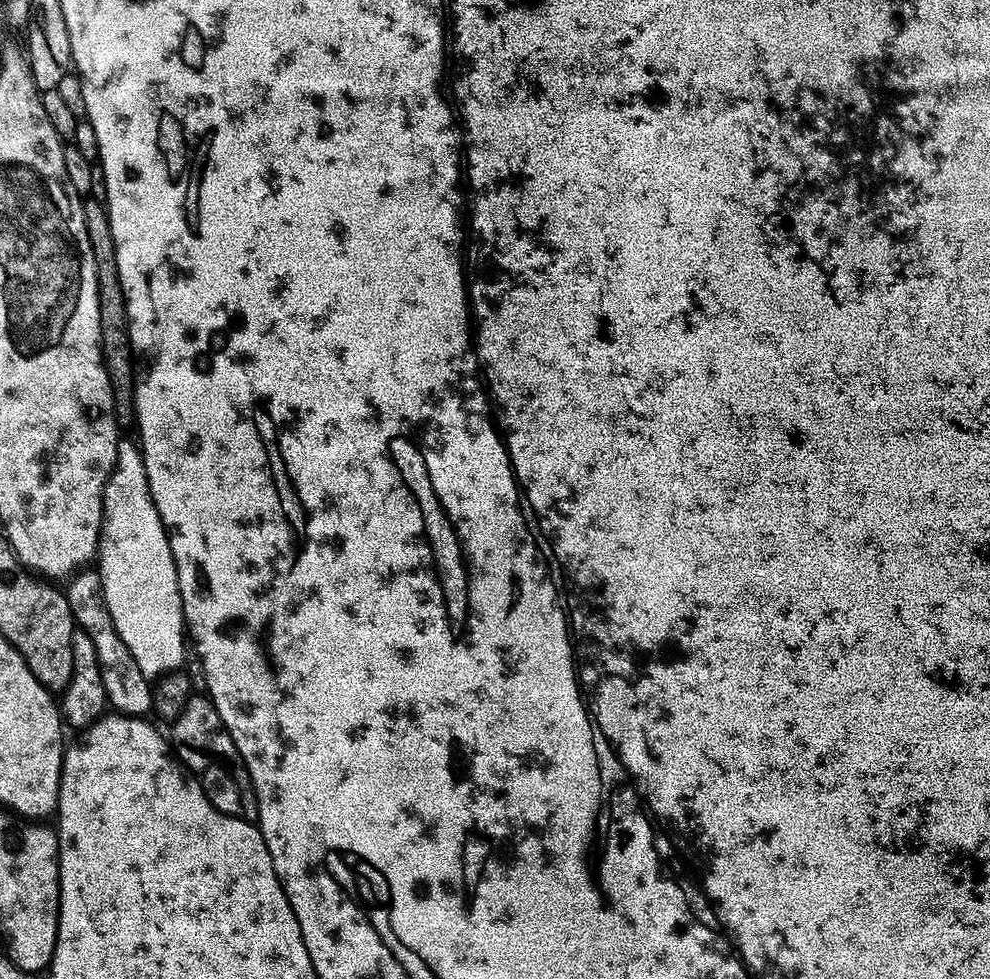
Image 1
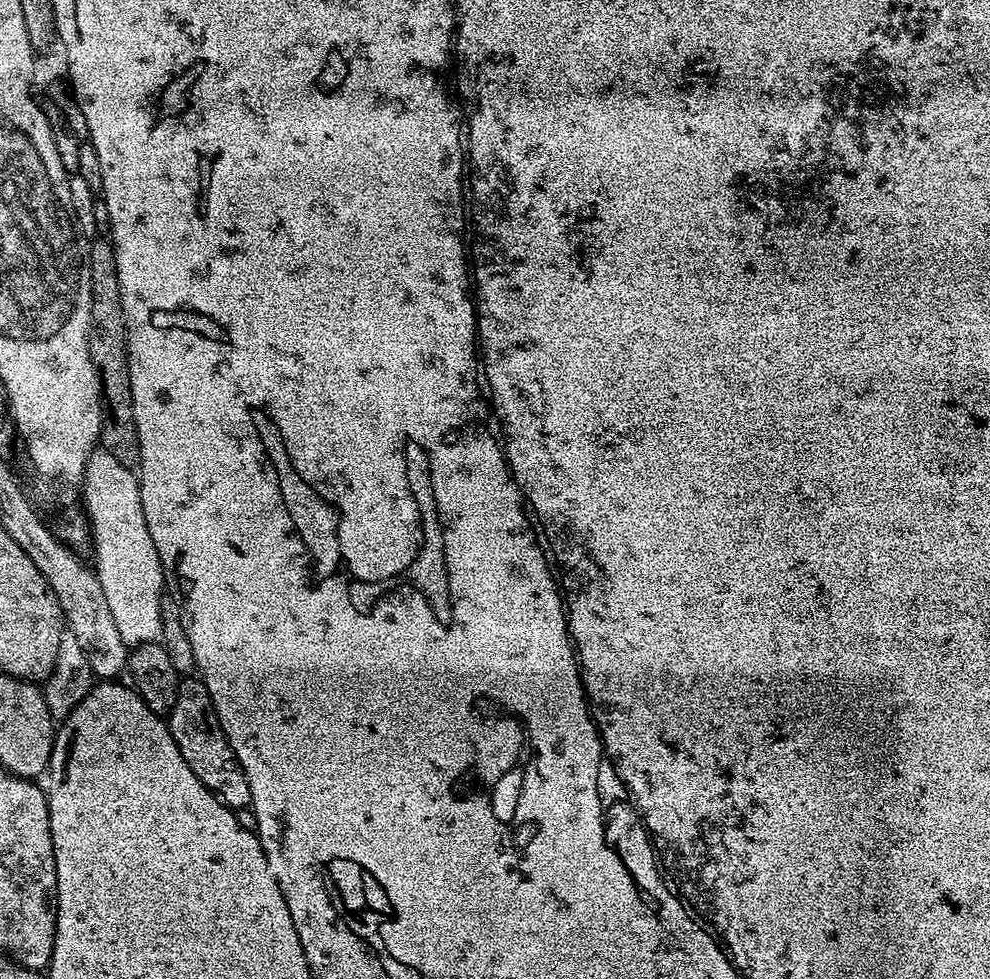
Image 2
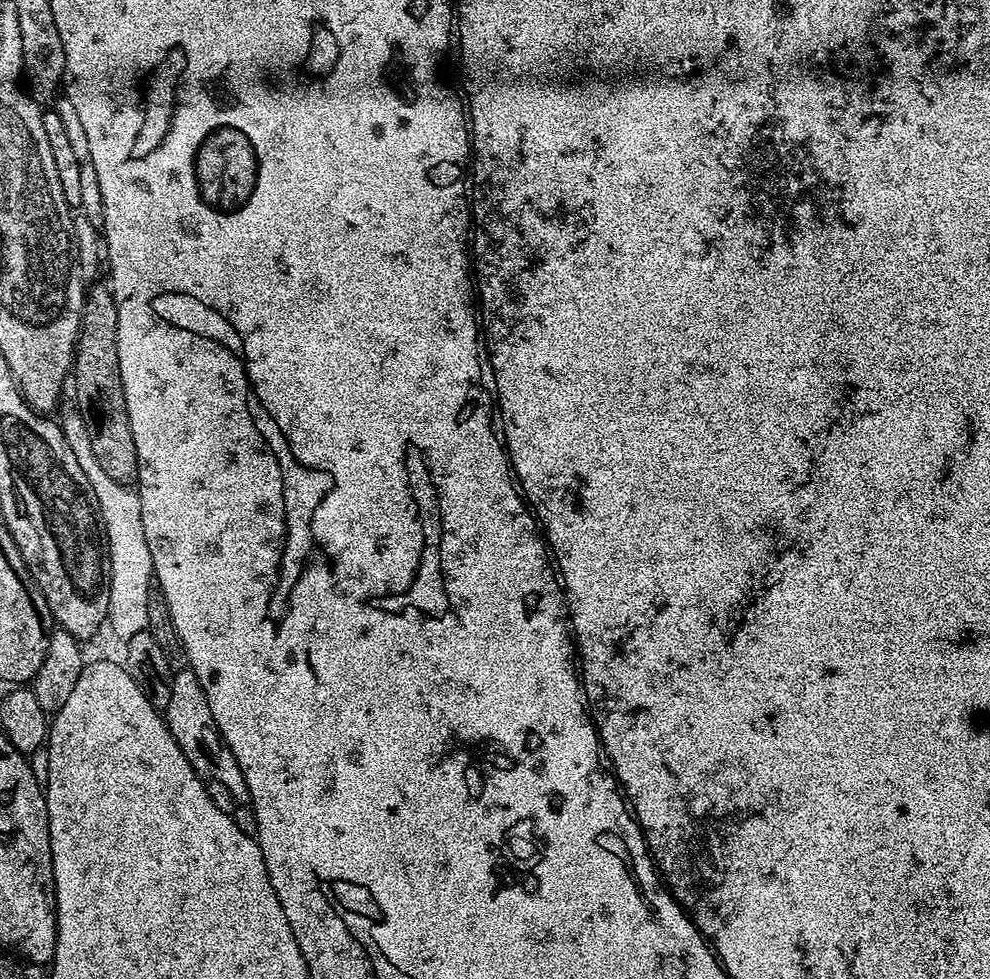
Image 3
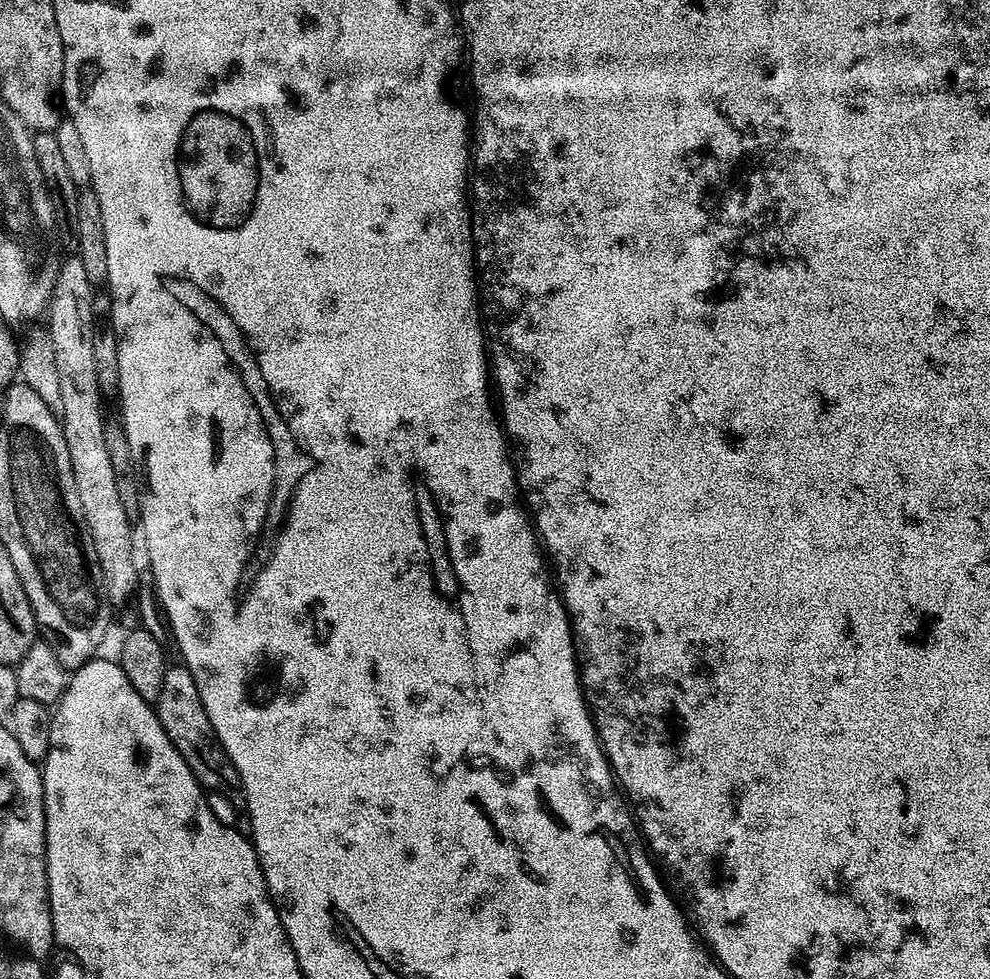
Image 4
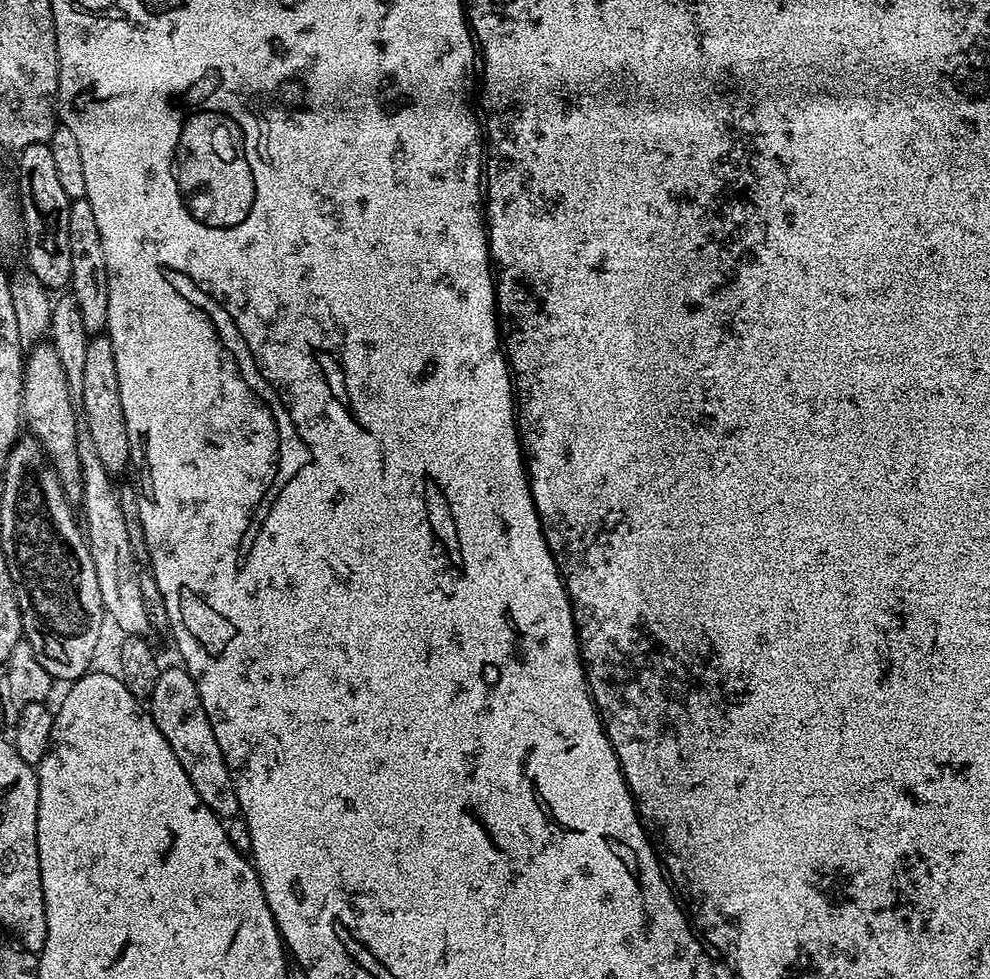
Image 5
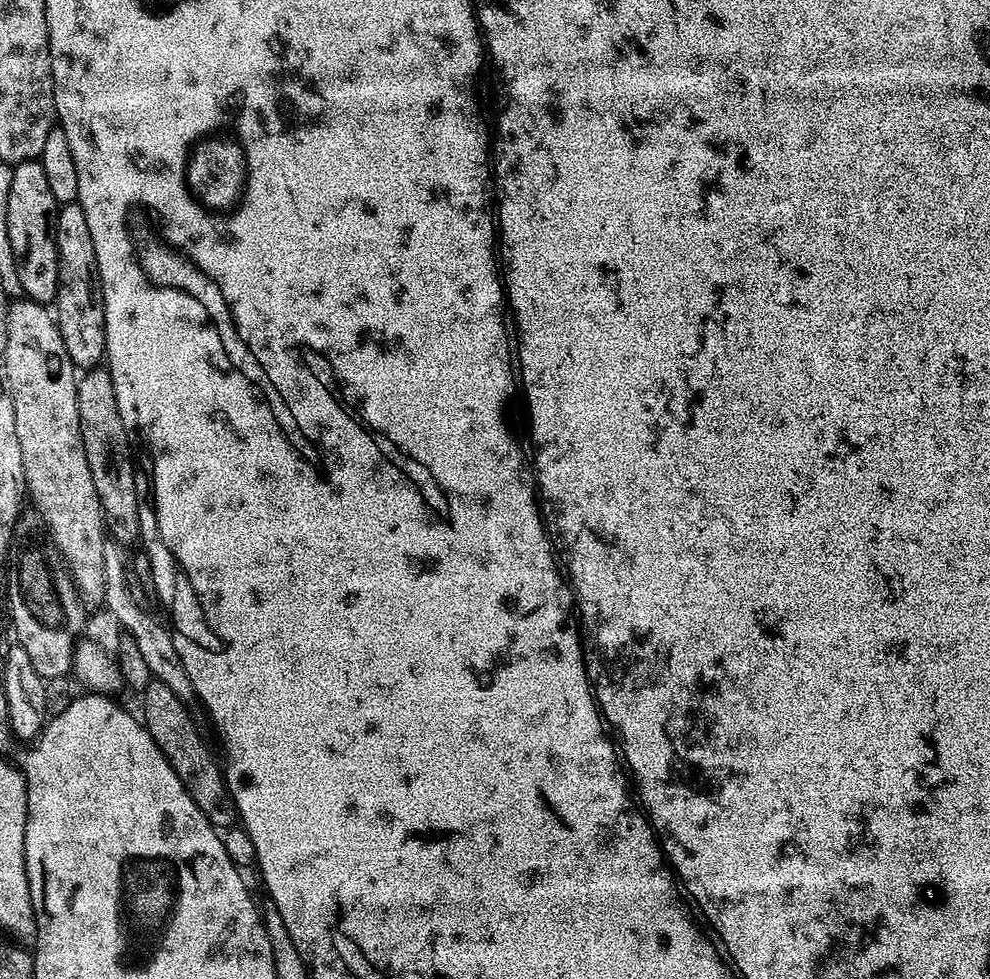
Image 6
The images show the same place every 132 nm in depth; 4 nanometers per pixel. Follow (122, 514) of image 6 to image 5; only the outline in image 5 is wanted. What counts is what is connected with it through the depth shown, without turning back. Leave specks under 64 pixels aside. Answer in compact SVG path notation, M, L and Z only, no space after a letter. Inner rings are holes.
M96 334L86 346L85 369L82 370L82 390L78 394L78 404L82 409L82 424L86 434L98 450L102 466L113 474L128 468L128 459L134 456L130 438L126 430L126 414L122 414L122 398L118 390L118 366L114 362L114 346L107 334Z

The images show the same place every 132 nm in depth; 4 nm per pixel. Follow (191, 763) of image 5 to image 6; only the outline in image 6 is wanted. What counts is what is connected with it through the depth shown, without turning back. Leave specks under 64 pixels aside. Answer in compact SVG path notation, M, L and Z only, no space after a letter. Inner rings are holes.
M152 680L145 686L142 693L144 699L144 716L142 723L147 728L150 738L162 750L166 762L178 774L182 786L194 798L194 806L206 814L206 818L212 823L212 827L217 830L225 830L238 820L236 802L232 799L227 787L226 776L216 765L216 760L212 757L212 752L208 749L206 741L200 737L200 732L196 729L196 724L192 721L192 716L188 713L189 705L180 700L161 680Z

